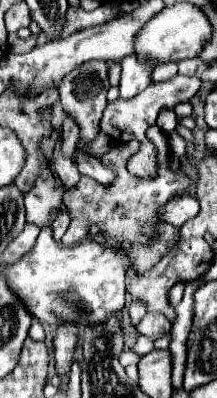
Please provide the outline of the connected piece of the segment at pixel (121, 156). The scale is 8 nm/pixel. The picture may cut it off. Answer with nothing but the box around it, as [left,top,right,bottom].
[61,125,191,277]

